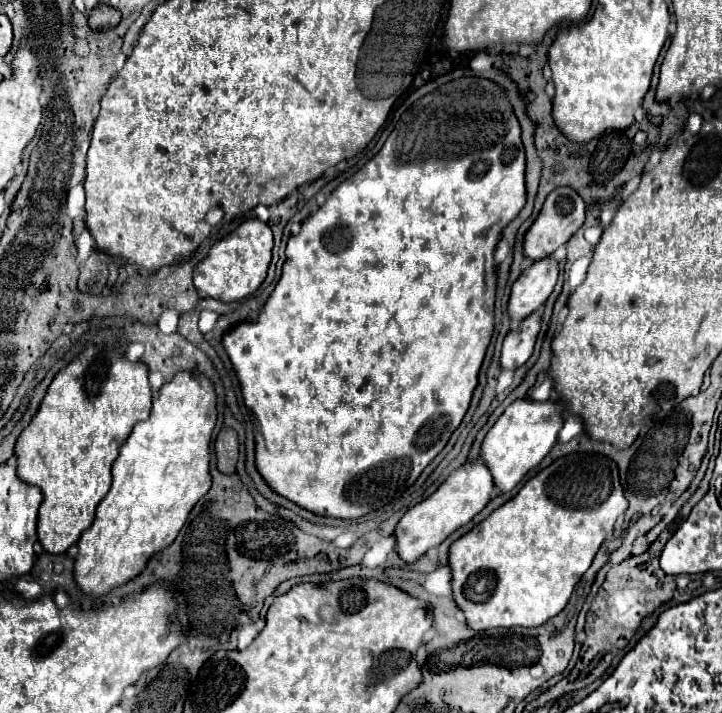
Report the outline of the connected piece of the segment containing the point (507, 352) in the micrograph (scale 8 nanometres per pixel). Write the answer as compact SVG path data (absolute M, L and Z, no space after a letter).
M531 314L531 318L525 318L517 330L511 330L505 336L501 350L503 370L515 370L531 358L539 330L541 330L541 314Z

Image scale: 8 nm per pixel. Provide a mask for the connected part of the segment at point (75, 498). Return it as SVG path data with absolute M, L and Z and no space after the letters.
M87 344L83 352L79 352L63 370L55 374L39 406L39 412L19 434L15 444L17 474L27 484L35 484L43 490L37 534L39 542L49 554L61 554L69 550L91 526L97 504L111 488L111 466L119 454L121 444L129 438L133 426L139 420L149 418L153 394L147 376L149 370L141 360L127 360L125 354L119 352L115 346Z

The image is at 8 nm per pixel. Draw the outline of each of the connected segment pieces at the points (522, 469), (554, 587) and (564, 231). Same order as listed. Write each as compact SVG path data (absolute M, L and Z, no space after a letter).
M521 398L507 406L495 426L487 432L481 446L481 460L491 470L499 492L513 490L523 480L523 476L547 456L547 452L557 442L563 422L563 410L553 400L535 402L529 398Z
M573 452L529 478L523 488L479 526L451 544L449 566L453 572L453 596L473 630L541 626L557 616L569 602L575 584L591 566L599 546L613 534L615 520L625 514L627 498L617 464L603 454Z
M561 186L555 188L545 204L543 210L539 212L537 220L533 222L533 226L527 230L525 234L525 256L531 260L541 260L545 256L551 256L561 244L565 244L585 222L585 202L583 198L579 198L579 194L571 188L571 186Z

